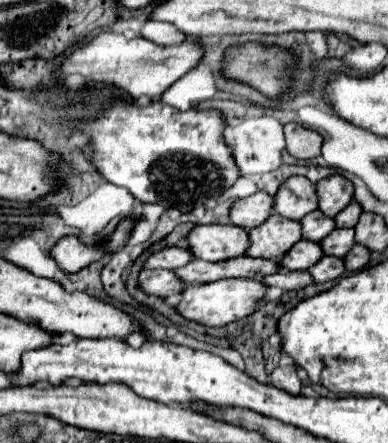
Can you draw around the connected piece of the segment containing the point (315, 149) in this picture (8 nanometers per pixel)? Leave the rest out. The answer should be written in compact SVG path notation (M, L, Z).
M285 124L285 140L287 152L297 160L309 160L321 154L323 136L301 124Z

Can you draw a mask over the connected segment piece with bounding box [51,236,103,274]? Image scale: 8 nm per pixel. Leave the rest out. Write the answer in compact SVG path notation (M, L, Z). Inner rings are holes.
M67 236L67 238L61 238L53 252L51 252L51 258L59 264L59 268L63 272L79 272L81 268L85 268L87 264L91 264L93 260L101 258L103 252L99 252L99 248L89 248L89 246L83 246L75 236Z

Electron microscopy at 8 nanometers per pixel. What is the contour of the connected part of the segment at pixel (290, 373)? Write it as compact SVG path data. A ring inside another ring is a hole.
M291 364L291 366L277 366L273 372L271 372L271 384L275 388L281 388L289 394L299 394L301 390L301 380L297 378L297 366Z

